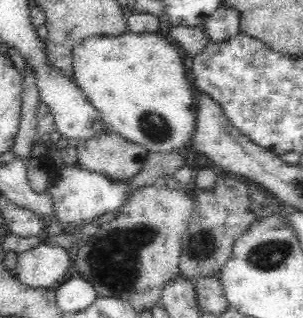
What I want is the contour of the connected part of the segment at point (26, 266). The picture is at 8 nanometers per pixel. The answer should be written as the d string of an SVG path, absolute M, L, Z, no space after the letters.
M41 242L32 249L18 253L16 278L35 289L51 288L63 279L69 269L69 254L61 246Z

